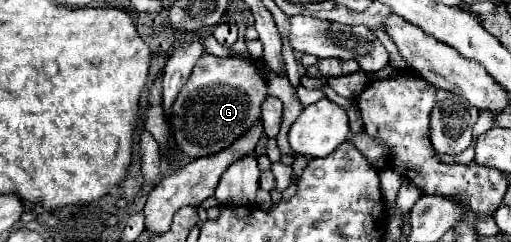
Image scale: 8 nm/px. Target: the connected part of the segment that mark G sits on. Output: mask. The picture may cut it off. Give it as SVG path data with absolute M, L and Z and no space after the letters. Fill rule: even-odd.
M203 54L187 84L173 104L173 130L177 146L191 158L211 156L229 148L255 122L261 120L261 102L267 98L267 82L259 64L249 58L217 58Z

